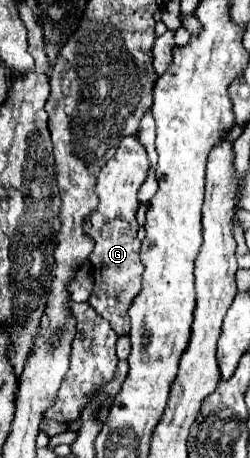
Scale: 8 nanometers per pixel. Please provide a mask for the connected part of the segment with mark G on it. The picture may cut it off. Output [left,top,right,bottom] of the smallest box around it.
[84,137,150,335]

